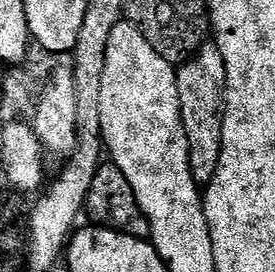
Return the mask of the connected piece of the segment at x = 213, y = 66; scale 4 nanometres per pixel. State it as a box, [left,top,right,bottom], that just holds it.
[177,43,227,187]

